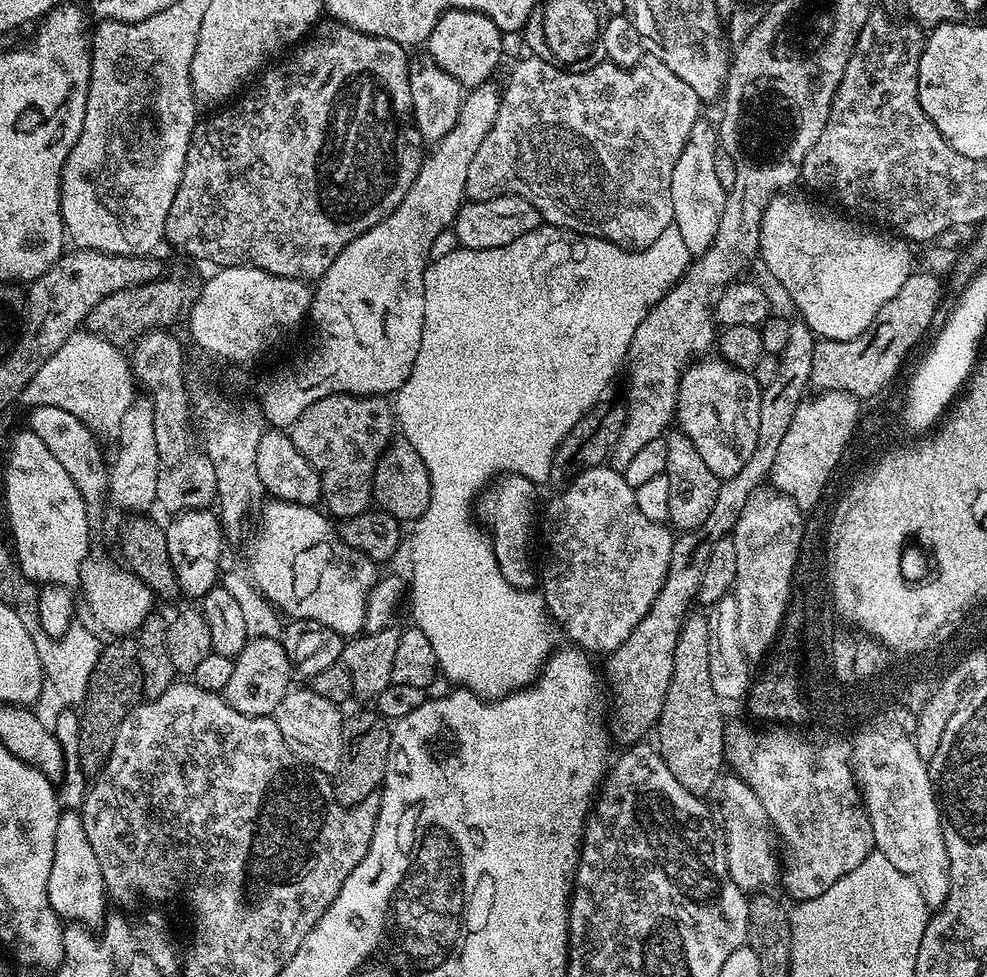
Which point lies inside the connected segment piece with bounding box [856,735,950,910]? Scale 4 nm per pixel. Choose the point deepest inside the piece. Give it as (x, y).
(906, 816)

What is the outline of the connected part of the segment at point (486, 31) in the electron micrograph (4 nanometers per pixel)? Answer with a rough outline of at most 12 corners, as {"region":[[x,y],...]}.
{"region":[[450,8],[427,55],[471,90],[493,79],[505,37],[489,16]]}

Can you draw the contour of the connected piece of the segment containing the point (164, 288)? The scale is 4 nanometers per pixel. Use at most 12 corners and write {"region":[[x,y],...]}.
{"region":[[165,275],[102,298],[86,319],[117,346],[187,313],[194,284]]}

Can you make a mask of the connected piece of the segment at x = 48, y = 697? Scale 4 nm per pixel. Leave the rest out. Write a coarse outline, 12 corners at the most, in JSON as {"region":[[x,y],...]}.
{"region":[[69,623],[58,639],[36,636],[46,727],[84,705],[101,640]]}

